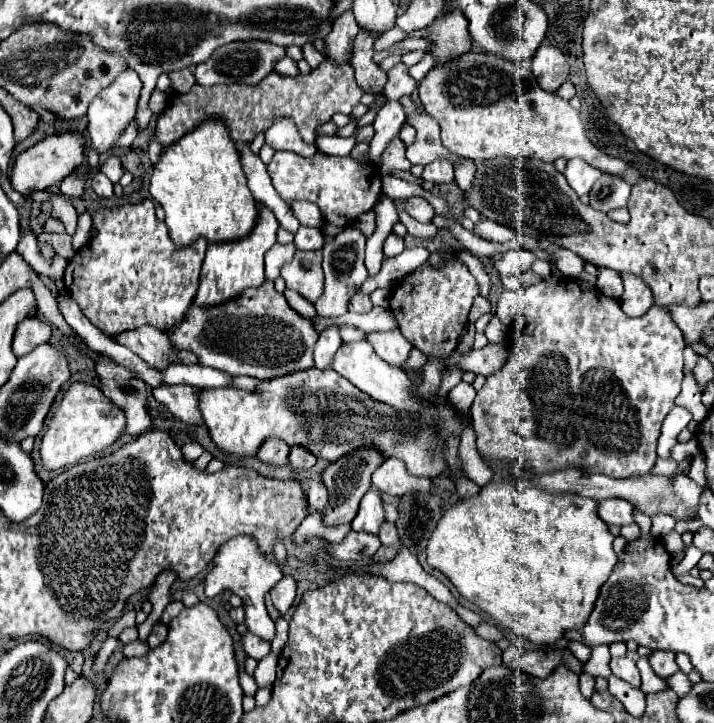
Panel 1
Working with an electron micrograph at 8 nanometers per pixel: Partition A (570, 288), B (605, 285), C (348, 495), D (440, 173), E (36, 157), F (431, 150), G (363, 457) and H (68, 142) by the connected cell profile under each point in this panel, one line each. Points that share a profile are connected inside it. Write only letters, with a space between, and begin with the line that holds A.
A
B
C G
D
E H
F

